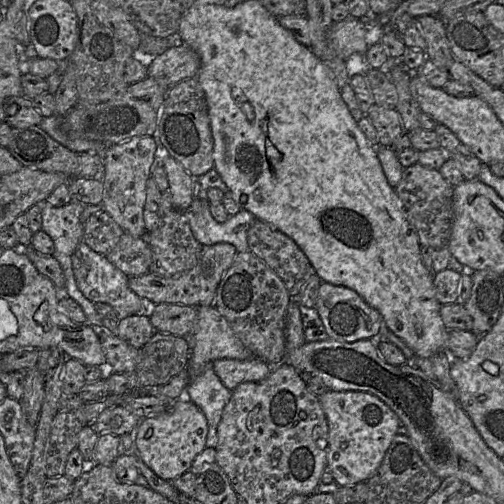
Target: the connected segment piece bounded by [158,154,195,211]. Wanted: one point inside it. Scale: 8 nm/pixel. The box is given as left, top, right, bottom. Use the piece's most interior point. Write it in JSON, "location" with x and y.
{"location":[180,181]}

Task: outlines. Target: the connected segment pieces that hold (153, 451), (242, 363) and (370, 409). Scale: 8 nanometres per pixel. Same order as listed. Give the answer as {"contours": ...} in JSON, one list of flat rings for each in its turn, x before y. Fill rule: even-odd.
{"contours":[[[185,396,155,416,142,419,135,430,138,456,158,477,172,482,189,471,195,457,206,448,208,421,205,414]],[[255,356,246,360,218,359,212,364,222,383,233,391,243,382,258,382,268,377,274,366]],[[327,390,318,397,328,421,327,466,334,481,340,487,366,482,380,467,397,435,399,417,381,399,368,392]]]}

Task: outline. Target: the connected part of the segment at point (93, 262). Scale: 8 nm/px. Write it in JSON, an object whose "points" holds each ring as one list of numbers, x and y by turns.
{"points":[[83,240,72,255,73,271,82,294,93,303,106,303,116,311,116,319,144,313,149,304,133,292,129,285,129,276,116,268,108,259,93,251]]}

